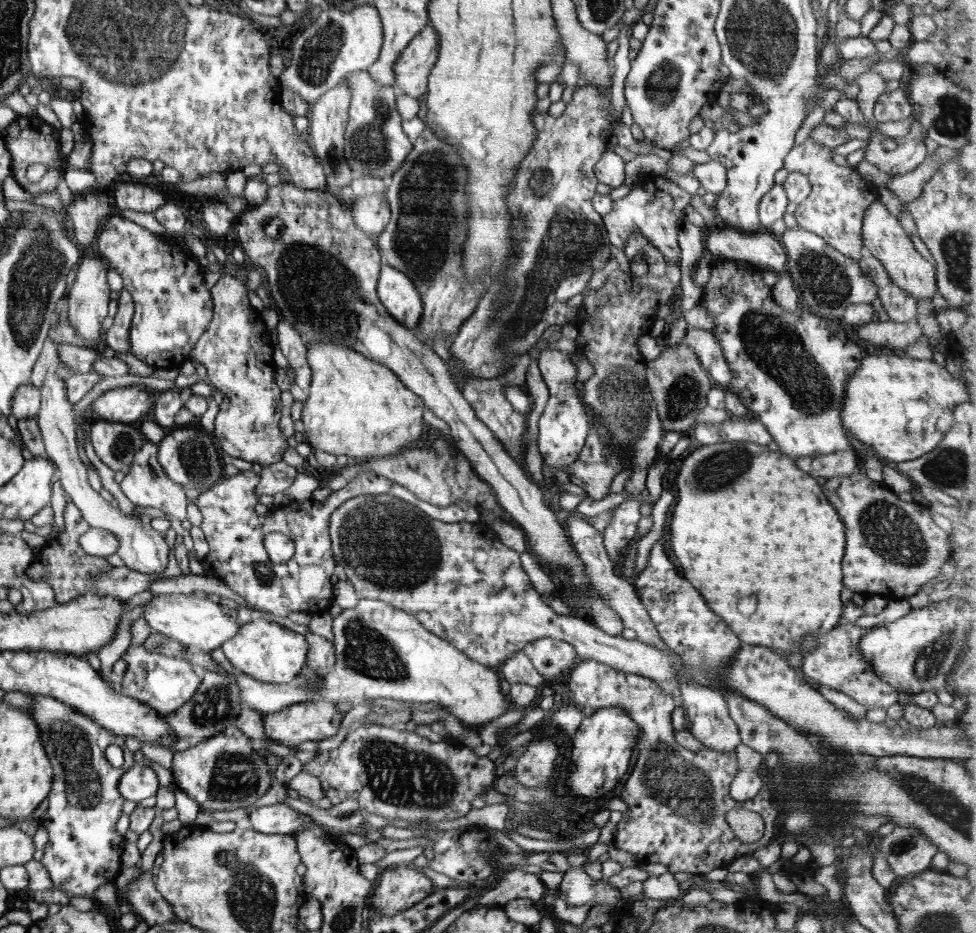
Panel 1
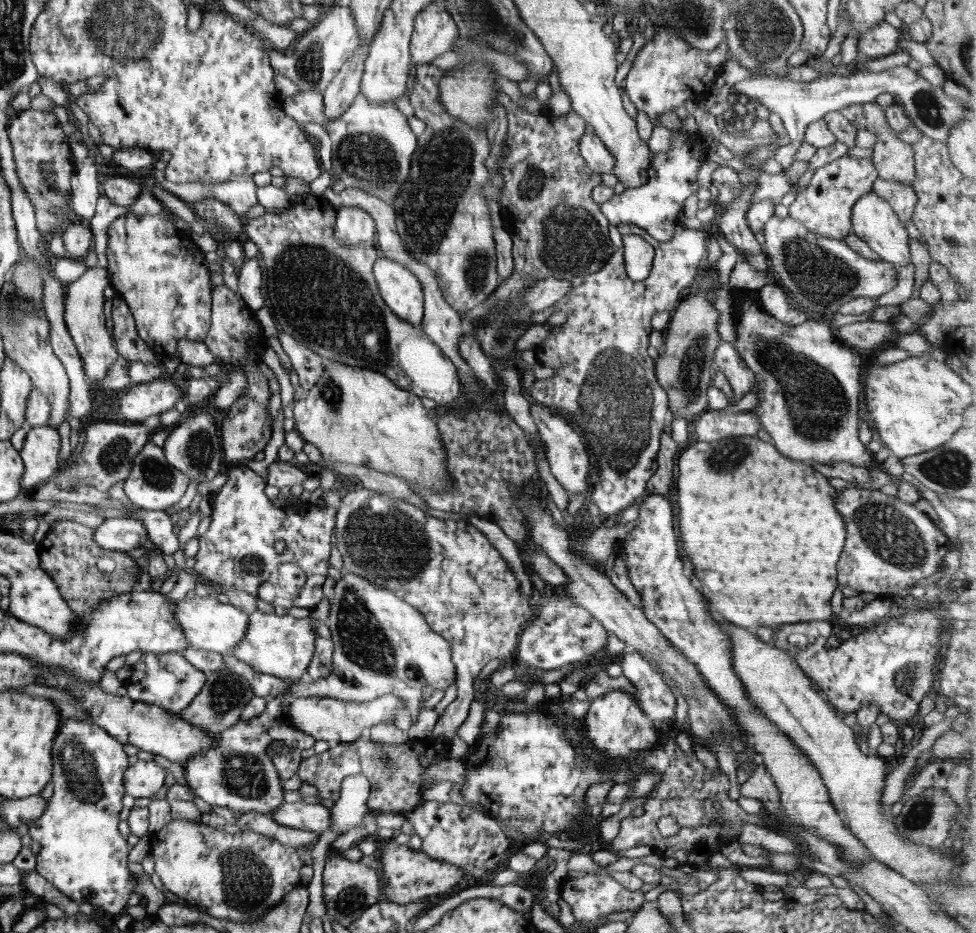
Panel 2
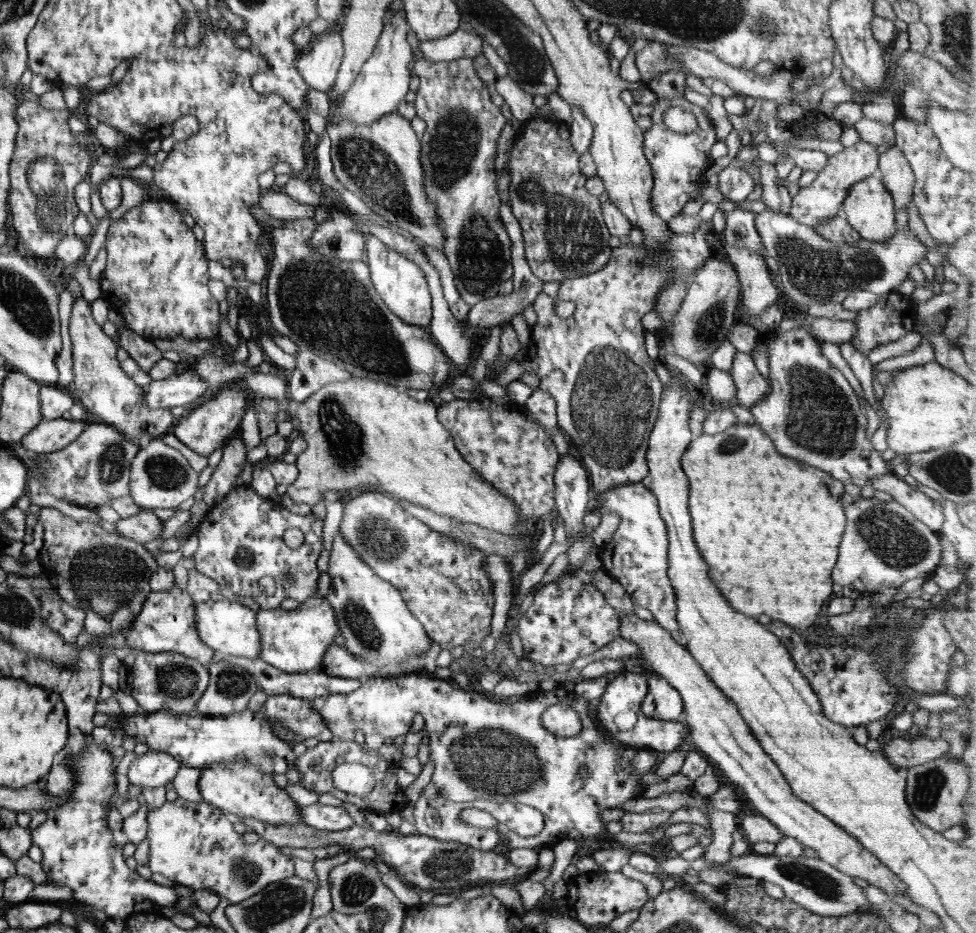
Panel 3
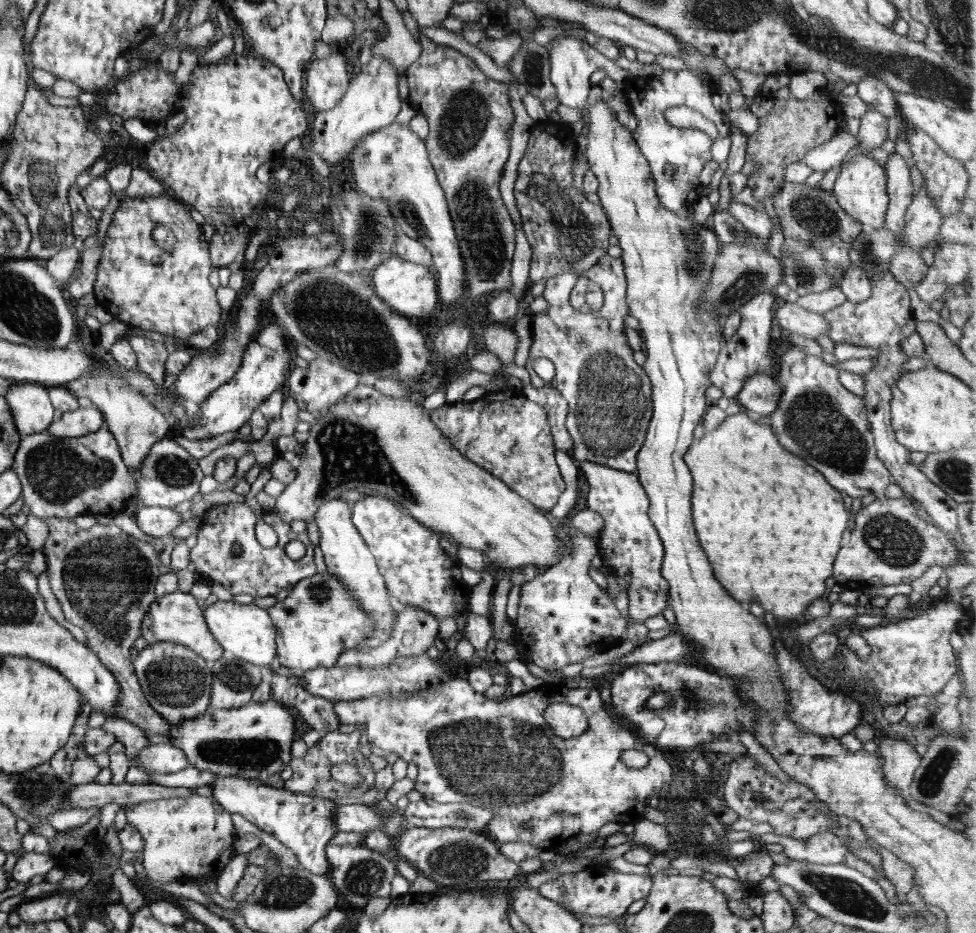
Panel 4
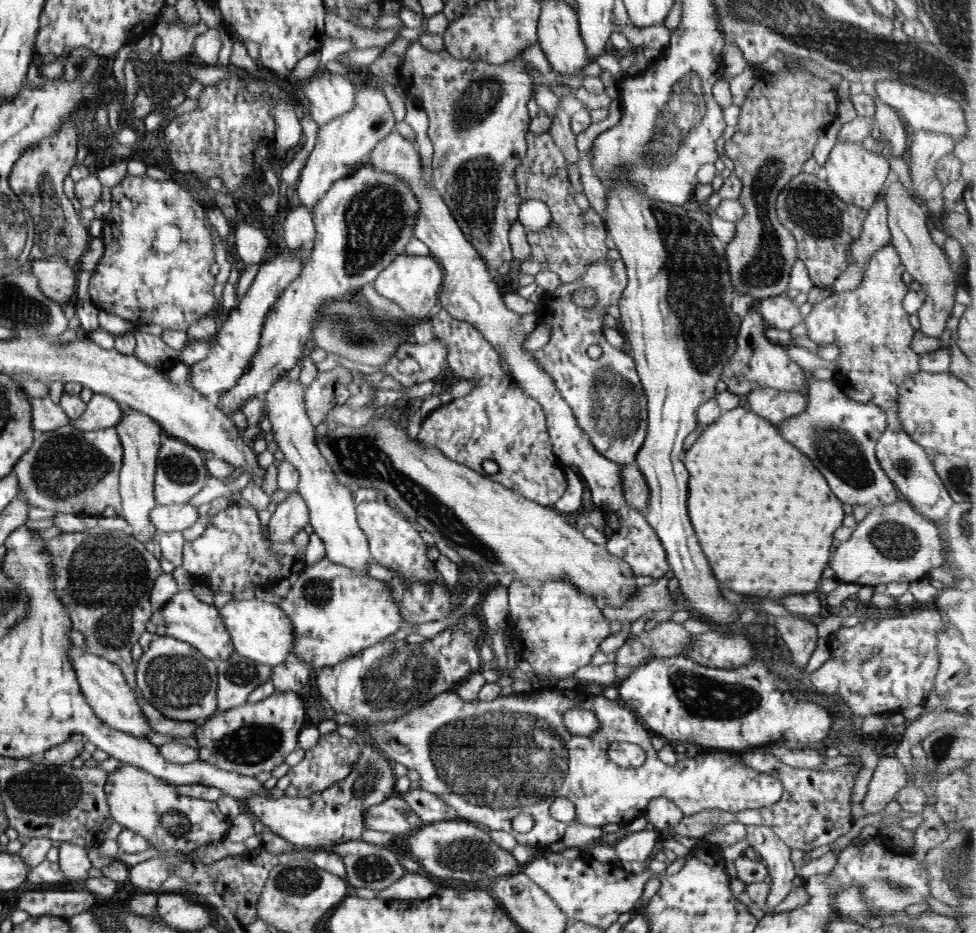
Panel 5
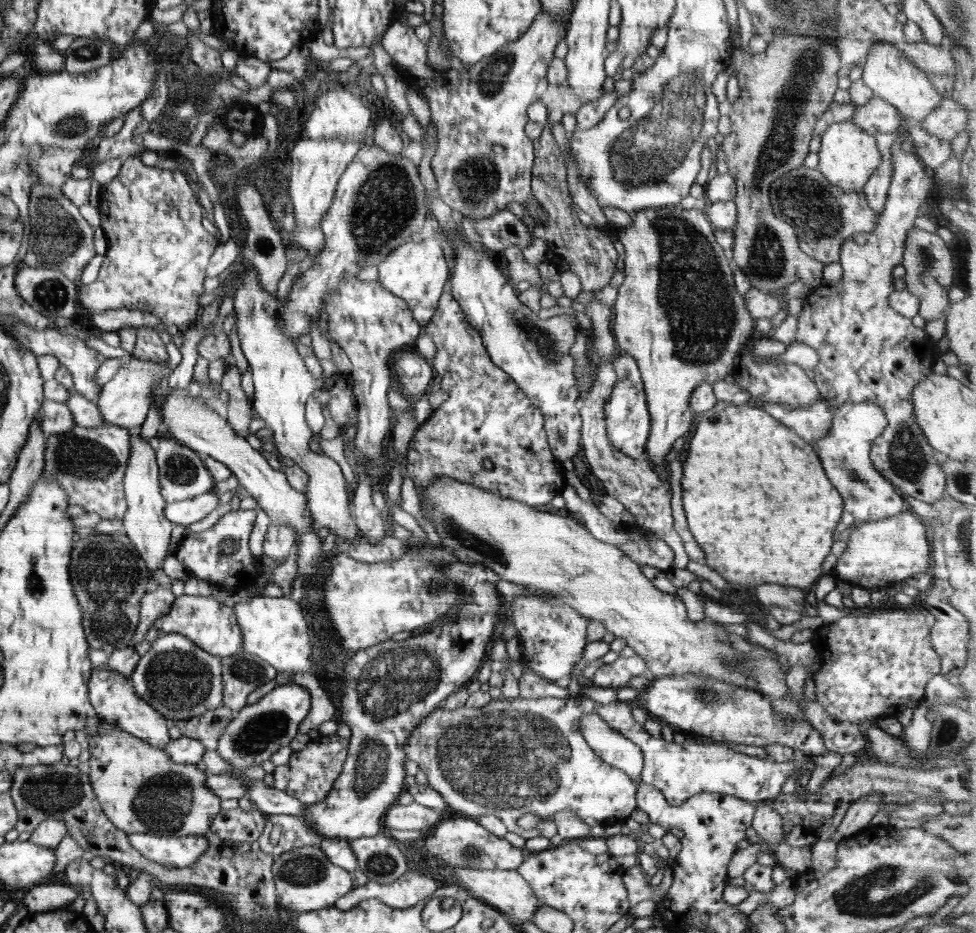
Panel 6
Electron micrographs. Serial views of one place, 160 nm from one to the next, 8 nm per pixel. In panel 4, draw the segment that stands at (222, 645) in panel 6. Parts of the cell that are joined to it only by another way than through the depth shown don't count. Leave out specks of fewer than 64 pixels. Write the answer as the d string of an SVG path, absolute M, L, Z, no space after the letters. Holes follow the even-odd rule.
M178 590L170 594L155 597L142 622L141 633L148 644L173 642L191 648L198 656L211 663L223 657L225 650L215 640L204 620L203 609L191 593Z

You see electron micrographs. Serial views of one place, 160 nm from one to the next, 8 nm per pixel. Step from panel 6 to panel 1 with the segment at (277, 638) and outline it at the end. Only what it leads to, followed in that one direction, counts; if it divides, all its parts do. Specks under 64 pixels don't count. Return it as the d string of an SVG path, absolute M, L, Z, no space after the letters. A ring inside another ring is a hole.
M197 593L190 594L158 594L153 595L151 601L143 611L143 618L150 625L153 632L162 633L194 651L209 653L220 648L238 631L239 620L228 618L221 609L221 605L208 597L200 597Z

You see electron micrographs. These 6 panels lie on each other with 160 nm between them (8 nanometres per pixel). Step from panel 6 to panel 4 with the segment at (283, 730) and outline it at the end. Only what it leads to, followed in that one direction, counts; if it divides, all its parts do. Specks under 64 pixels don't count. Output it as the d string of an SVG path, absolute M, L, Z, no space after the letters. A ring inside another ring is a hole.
M270 698L261 703L252 700L241 707L231 709L215 709L208 707L204 714L182 722L171 723L167 731L171 743L183 750L188 762L201 771L210 771L220 777L236 777L255 779L266 783L274 775L279 775L291 761L290 748L295 740L294 717L283 704Z

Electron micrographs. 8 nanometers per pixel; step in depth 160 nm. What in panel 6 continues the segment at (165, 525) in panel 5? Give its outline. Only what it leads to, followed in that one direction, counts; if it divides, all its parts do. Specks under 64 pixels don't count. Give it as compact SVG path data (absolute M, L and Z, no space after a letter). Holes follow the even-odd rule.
M211 491L180 502L167 503L165 517L173 522L174 526L181 524L187 527L193 522L206 518L210 512L214 512L219 506L218 498L219 496Z

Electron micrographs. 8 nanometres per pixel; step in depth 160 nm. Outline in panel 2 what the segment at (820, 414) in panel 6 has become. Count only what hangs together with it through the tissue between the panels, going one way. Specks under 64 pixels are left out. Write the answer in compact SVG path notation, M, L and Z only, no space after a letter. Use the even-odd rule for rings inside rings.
M720 340L714 353L713 366L728 378L737 401L756 387L754 372L750 371L735 348L726 341Z

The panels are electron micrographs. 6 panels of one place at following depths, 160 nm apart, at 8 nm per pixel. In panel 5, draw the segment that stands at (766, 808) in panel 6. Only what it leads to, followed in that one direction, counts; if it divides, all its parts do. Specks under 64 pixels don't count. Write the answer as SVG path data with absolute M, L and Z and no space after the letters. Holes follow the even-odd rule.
M748 825L746 840L765 864L772 877L766 904L773 908L791 892L792 881L797 876L791 860L791 849L768 826Z

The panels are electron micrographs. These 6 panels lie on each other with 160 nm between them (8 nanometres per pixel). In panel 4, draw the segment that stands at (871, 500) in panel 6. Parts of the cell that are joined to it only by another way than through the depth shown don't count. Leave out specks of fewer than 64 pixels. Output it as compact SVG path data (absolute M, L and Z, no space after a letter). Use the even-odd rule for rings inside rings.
M792 346L778 359L778 370L774 378L782 389L778 407L774 413L764 419L754 415L757 421L762 421L772 429L778 442L822 472L828 482L842 494L852 498L862 498L867 494L874 494L878 499L885 497L885 492L891 484L890 471L877 457L875 440L869 426L867 407L862 397L852 394L839 380L839 372L832 365L826 364L822 358L806 354L800 348Z

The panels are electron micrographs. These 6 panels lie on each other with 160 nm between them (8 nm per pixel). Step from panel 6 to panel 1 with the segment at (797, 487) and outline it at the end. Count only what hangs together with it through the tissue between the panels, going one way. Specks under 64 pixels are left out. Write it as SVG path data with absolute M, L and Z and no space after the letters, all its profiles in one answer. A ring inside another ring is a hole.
M732 441L727 443L700 446L686 456L680 466L676 488L678 488L678 502L674 506L674 512L670 515L670 552L676 556L676 566L682 570L682 576L690 581L696 590L704 596L709 608L714 614L718 614L732 632L741 640L742 644L762 645L768 648L774 647L788 654L789 664L794 668L800 668L804 655L800 655L801 638L808 632L816 632L823 635L825 632L834 630L842 622L842 600L840 590L842 584L842 556L844 556L844 524L840 516L836 514L834 506L830 506L828 498L822 492L822 486L806 472L796 468L792 457L780 451L770 451L767 446L744 441ZM756 598L756 608L752 612L742 612L740 600Z

